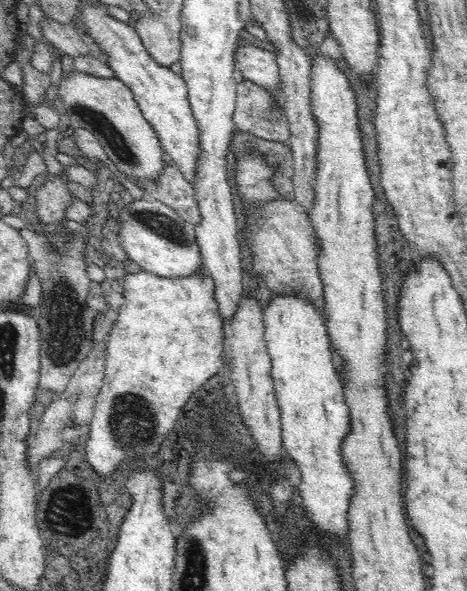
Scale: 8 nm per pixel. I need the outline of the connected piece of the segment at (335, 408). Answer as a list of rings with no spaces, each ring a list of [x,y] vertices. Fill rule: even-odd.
[[[283,294],[272,298],[264,312],[266,348],[272,359],[271,377],[281,413],[282,444],[297,462],[301,462],[299,466],[305,476],[305,480],[301,480],[301,494],[309,510],[307,518],[315,526],[321,526],[321,532],[347,542],[348,508],[354,486],[347,466],[343,466],[342,444],[350,432],[350,410],[345,400],[343,380],[333,364],[334,358],[331,358],[332,340],[326,326],[326,316],[310,298],[302,298],[300,294]]]

